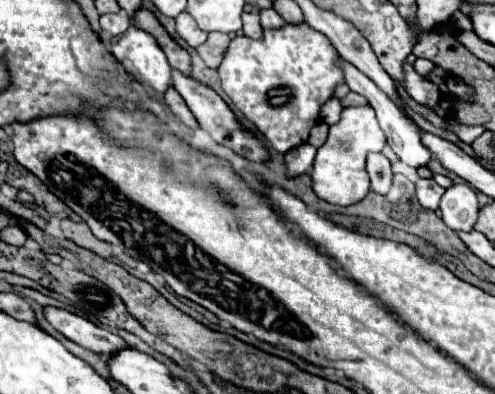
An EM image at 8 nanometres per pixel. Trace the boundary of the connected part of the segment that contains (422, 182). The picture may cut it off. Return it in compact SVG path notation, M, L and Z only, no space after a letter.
M419 179L417 181L417 199L427 209L435 211L439 207L443 193L445 193L445 189L441 185L437 185L433 179Z

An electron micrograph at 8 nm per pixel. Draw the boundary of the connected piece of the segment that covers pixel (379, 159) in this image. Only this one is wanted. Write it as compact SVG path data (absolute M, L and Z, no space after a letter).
M369 153L367 155L367 173L371 177L371 191L387 193L391 187L393 171L391 163L383 153Z

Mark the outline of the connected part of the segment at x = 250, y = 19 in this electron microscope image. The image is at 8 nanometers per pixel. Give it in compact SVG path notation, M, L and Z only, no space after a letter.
M243 13L243 33L253 39L261 37L261 23L257 13Z

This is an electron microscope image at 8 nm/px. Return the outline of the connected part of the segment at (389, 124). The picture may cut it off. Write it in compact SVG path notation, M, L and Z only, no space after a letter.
M341 61L341 67L343 67L343 71L345 71L345 81L347 81L349 89L355 91L355 93L359 93L359 95L363 95L363 97L367 97L369 105L375 109L377 119L379 119L379 125L381 125L381 129L383 129L383 133L385 133L385 137L387 137L387 145L395 151L395 155L397 155L403 163L407 163L407 165L411 165L411 167L427 165L429 159L431 159L431 155L429 155L429 151L425 151L425 147L421 147L421 141L417 139L417 127L415 127L415 125L395 107L395 103L393 103L367 75L363 75L357 67L353 67L353 65L347 63L347 61Z

